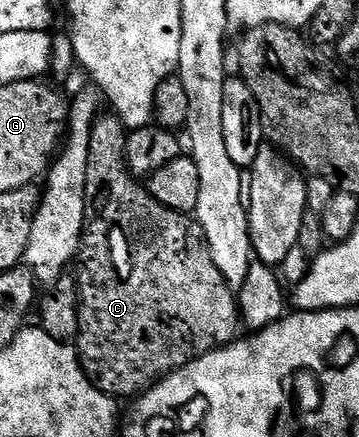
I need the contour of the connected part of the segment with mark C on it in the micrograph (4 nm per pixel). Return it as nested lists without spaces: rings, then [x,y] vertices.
[[[101,113],[93,122],[91,129],[91,145],[87,145],[87,185],[85,186],[85,231],[81,234],[81,249],[79,252],[79,264],[81,272],[76,272],[77,290],[79,292],[79,329],[75,346],[81,361],[81,367],[85,371],[85,376],[90,382],[103,393],[121,397],[130,395],[136,397],[142,391],[149,390],[154,383],[163,375],[170,371],[178,371],[183,365],[187,365],[193,359],[207,354],[208,351],[216,351],[219,347],[226,347],[227,344],[238,338],[237,326],[242,326],[243,320],[239,314],[237,306],[237,296],[231,290],[225,278],[215,269],[211,261],[211,252],[205,243],[205,237],[201,233],[200,227],[188,215],[181,215],[178,211],[172,211],[156,203],[150,197],[148,190],[141,187],[138,180],[129,171],[125,164],[125,150],[127,149],[127,128],[125,122],[116,113]]]

